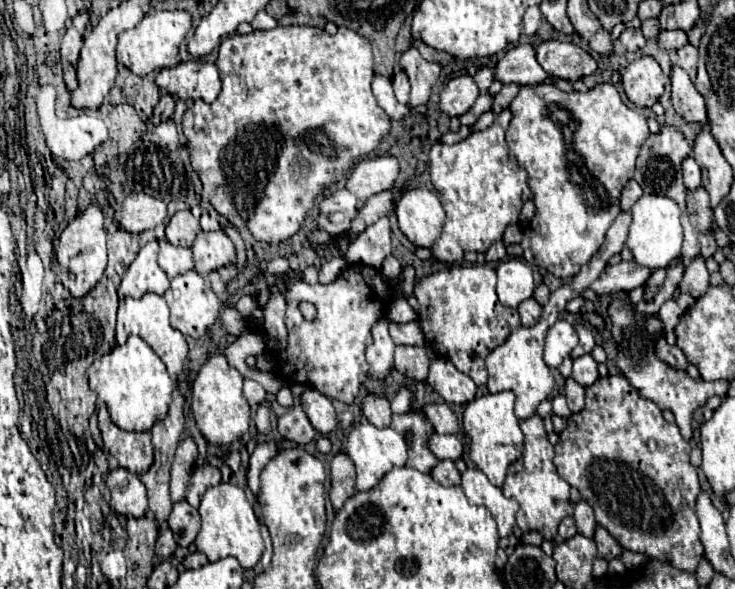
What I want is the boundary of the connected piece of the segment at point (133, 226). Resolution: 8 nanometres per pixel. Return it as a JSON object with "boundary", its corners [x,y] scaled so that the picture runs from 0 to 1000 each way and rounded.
{"boundary":[[[180,326],[166,346],[163,384],[171,394],[190,397],[196,390],[212,387],[226,370],[226,346],[215,336],[199,333],[196,326]]]}

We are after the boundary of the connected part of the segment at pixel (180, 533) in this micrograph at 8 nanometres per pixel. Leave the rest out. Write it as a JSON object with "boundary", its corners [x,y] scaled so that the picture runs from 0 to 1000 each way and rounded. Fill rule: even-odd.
{"boundary":[[[248,849],[248,852],[237,856],[237,862],[229,876],[229,890],[237,907],[237,917],[245,927],[259,927],[272,900],[272,873],[253,849]]]}

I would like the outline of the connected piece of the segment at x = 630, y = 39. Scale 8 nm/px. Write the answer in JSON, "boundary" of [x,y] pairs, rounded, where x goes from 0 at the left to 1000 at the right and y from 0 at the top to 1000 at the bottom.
{"boundary":[[[852,48],[852,51],[844,58],[841,68],[844,68],[844,71],[852,78],[852,85],[857,85],[857,88],[871,85],[871,81],[879,75],[879,68],[876,68],[876,61],[873,61],[873,51],[863,51],[863,48]]]}

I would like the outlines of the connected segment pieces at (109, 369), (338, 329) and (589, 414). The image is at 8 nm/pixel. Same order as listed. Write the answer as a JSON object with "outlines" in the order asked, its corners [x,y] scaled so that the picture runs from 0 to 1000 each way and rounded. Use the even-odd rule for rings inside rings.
{"outlines":[[[[177,570],[169,587],[158,587],[120,625],[122,659],[144,683],[152,716],[174,733],[201,733],[215,713],[223,713],[234,683],[239,645],[229,635],[226,618],[190,574]]],[[[476,448],[449,482],[422,486],[416,479],[403,479],[392,486],[392,587],[389,594],[370,594],[370,601],[365,601],[378,618],[378,628],[370,635],[386,652],[419,652],[449,676],[479,686],[501,632],[501,621],[493,615],[498,587],[506,581],[503,560],[528,530],[525,520],[533,516],[533,496],[536,486],[520,465],[520,455],[512,458],[498,448]],[[411,509],[430,520],[430,540],[424,547],[419,547],[405,523]]],[[[846,635],[814,642],[797,659],[797,693],[773,710],[773,723],[762,737],[754,764],[759,808],[789,832],[789,842],[805,859],[811,886],[822,893],[846,930],[901,954],[909,951],[931,971],[947,971],[958,927],[944,866],[952,822],[947,795],[939,784],[939,754],[925,740],[920,720],[909,720],[901,710],[901,696],[887,679],[873,676]]]]}

